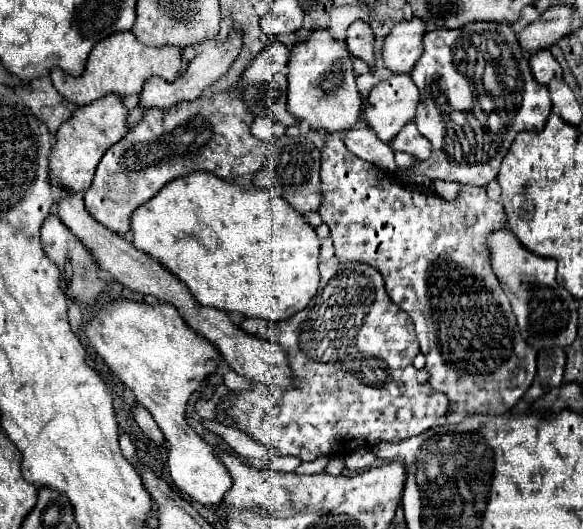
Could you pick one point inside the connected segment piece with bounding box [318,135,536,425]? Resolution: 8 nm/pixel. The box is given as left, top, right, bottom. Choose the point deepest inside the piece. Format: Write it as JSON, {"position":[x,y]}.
{"position":[433,254]}

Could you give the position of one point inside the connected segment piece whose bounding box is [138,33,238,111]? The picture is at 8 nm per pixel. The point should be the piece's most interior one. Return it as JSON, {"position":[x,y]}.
{"position":[213,59]}

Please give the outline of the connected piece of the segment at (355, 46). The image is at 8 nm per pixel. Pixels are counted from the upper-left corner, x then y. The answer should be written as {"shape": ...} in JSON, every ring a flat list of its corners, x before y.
{"shape":[[354,21,348,27,346,43,354,57,368,63,368,67,374,67,374,33,372,33,370,25,366,25,362,21]]}

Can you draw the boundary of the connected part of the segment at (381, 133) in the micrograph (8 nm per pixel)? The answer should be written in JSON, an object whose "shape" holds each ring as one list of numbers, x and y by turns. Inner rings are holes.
{"shape":[[392,75,370,91,364,121,376,137,388,143,406,123,414,119,418,105,418,89,410,75]]}

